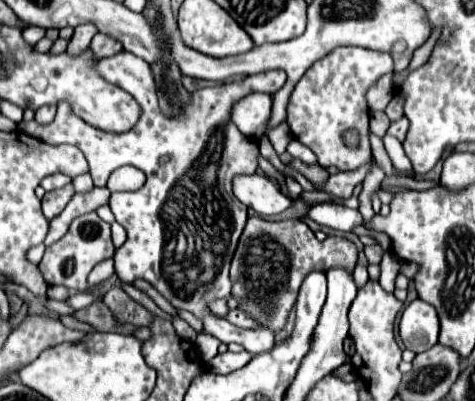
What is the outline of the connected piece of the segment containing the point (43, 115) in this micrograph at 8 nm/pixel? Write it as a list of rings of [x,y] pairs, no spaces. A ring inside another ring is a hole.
[[[41,106],[37,112],[35,112],[35,120],[39,124],[49,124],[53,118],[55,118],[55,110],[57,106]]]

